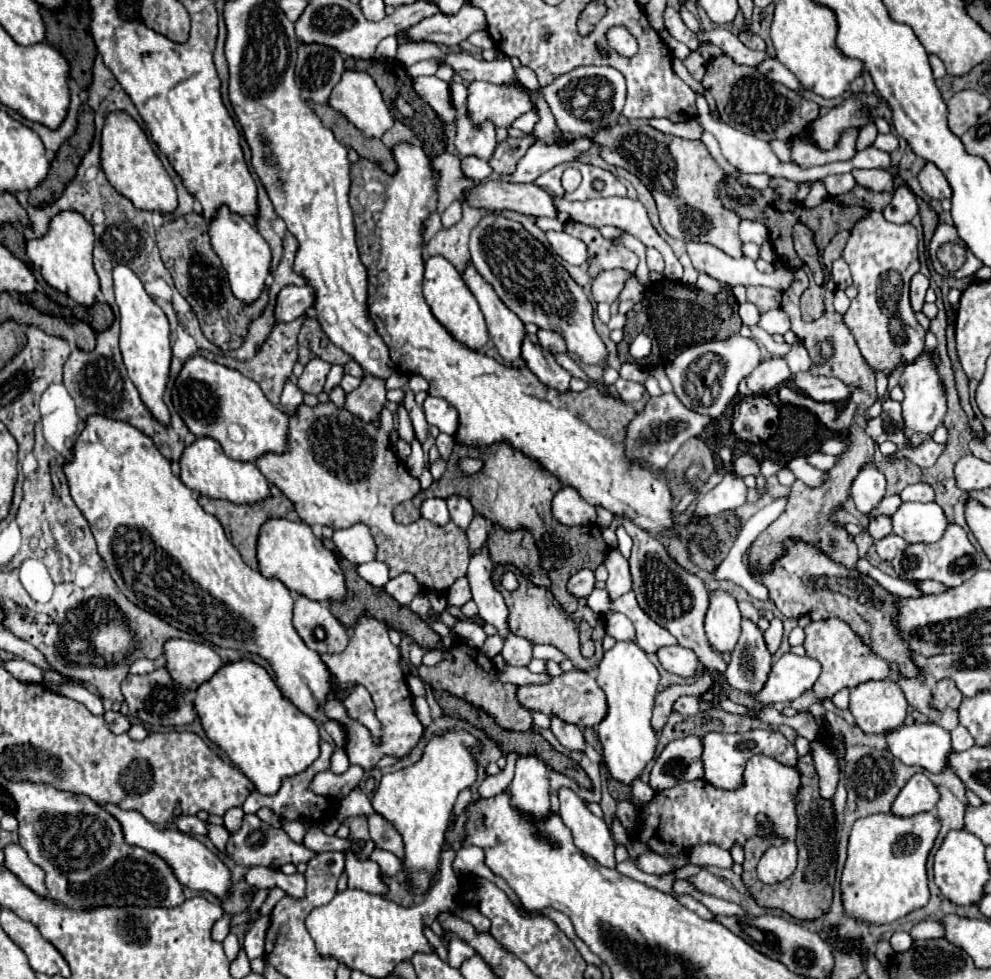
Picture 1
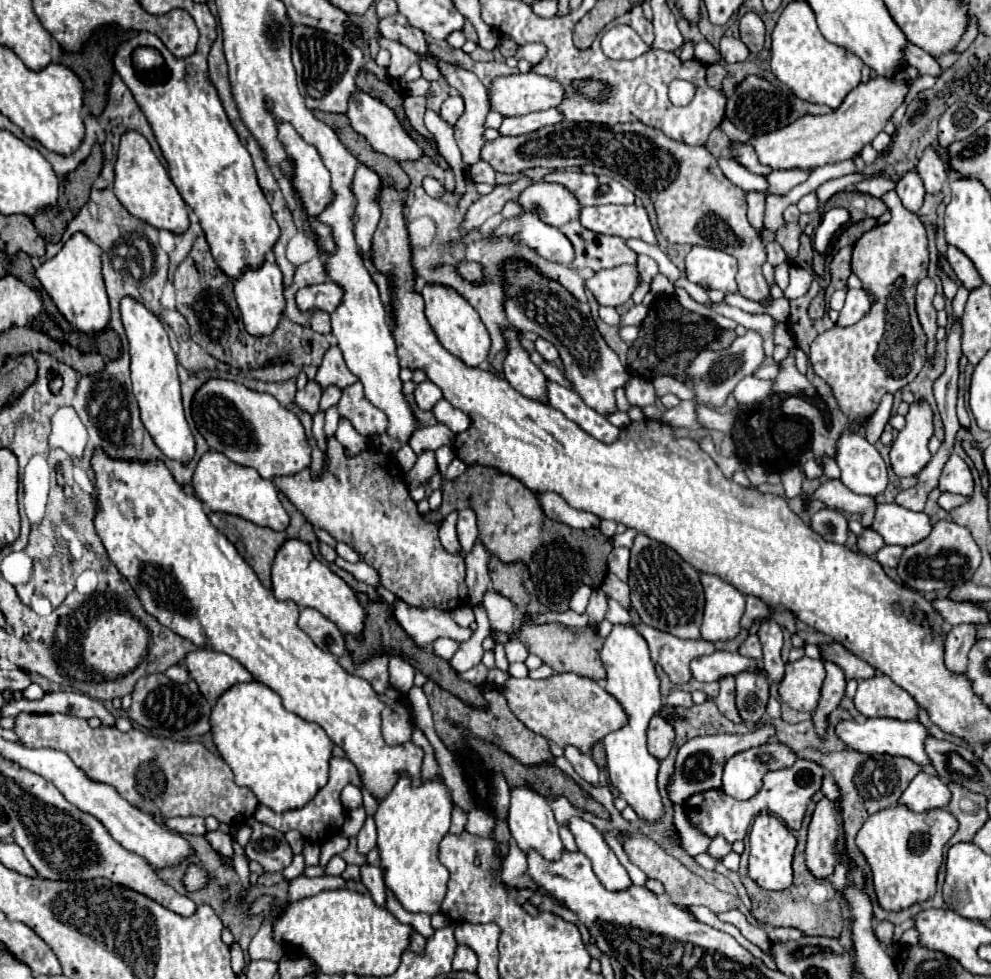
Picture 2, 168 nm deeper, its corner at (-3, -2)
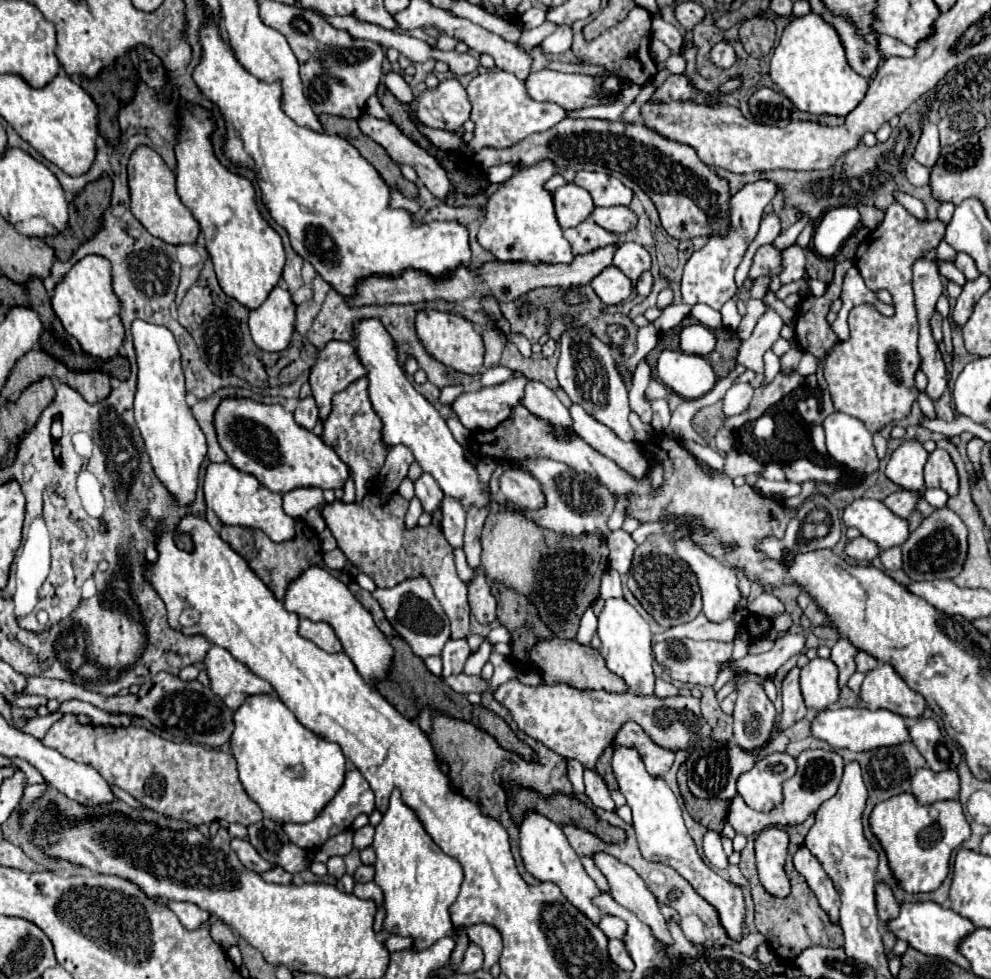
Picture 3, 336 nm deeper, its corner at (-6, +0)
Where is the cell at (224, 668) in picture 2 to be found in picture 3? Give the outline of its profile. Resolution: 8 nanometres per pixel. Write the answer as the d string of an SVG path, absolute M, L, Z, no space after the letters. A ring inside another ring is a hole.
M211 646L205 656L205 670L211 680L211 690L221 700L237 710L249 696L273 694L273 686L255 676L243 662L233 658L225 648Z

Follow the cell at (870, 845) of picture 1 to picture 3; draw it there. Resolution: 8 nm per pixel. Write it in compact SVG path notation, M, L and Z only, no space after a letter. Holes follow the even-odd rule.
M911 792L879 802L873 808L869 822L889 858L895 878L909 894L937 890L949 872L951 852L971 836L971 828L959 800L943 800L923 806Z

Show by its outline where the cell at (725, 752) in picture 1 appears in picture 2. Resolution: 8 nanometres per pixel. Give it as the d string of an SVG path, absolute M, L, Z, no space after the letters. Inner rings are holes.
M766 742L738 752L724 764L722 790L738 800L748 800L760 790L764 770L790 768L796 760L796 752L782 742Z

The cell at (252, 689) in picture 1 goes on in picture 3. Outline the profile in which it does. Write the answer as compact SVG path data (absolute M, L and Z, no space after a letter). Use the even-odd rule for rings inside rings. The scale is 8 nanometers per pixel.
M275 694L249 696L245 704L235 712L233 720L235 720L235 732L231 736L231 752L239 764L239 780L249 798L257 802L265 818L275 820L277 824L311 822L343 786L347 760L341 748L333 742L325 742L323 738L307 730L303 724L299 724L295 714Z

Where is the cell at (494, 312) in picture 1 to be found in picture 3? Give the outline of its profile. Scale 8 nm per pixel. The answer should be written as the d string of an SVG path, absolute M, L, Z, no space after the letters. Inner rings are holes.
M531 380L527 384L523 406L537 418L559 428L559 432L555 432L555 436L563 436L563 430L573 428L569 410L561 404L561 400L555 396L555 392L549 390L545 384L541 384L539 380Z

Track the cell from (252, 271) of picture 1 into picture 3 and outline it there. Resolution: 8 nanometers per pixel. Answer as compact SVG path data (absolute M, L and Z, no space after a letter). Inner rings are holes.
M277 286L255 312L249 312L249 330L261 350L285 350L295 330L295 304L291 294Z

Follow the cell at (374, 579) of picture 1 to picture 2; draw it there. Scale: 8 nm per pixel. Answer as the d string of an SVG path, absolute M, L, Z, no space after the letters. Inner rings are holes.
M336 558L334 562L336 562L342 570L350 572L356 580L360 580L360 582L372 586L372 588L378 588L378 586L380 586L380 576L378 576L378 572L376 572L372 566L368 566L364 560L360 560L360 562L356 562L356 564L350 564L350 562L342 560L342 558Z

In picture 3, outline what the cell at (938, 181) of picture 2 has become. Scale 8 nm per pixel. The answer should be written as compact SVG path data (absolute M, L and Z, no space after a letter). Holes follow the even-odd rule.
M927 118L923 120L921 126L921 138L915 146L913 158L921 164L925 164L927 168L931 168L931 164L935 164L935 160L939 158L939 134L937 134L937 126L933 122L929 122Z

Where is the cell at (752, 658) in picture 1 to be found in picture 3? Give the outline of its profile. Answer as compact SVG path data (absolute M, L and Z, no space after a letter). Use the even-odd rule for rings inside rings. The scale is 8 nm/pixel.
M743 682L733 712L733 742L743 750L767 746L775 734L775 706L757 682Z

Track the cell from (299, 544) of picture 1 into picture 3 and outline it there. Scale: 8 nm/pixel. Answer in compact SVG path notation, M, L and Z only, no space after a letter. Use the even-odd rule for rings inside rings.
M309 568L307 572L303 572L299 580L289 584L283 602L285 608L297 614L299 618L307 618L311 622L327 622L341 640L343 652L351 658L357 672L367 684L373 686L375 682L381 682L387 676L393 664L393 648L387 636L375 626L373 616L361 606L361 602L349 592L349 588L341 580L331 576L327 570Z

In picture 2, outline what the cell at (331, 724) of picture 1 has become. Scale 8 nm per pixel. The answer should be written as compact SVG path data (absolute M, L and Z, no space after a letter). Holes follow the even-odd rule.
M362 783L361 792L363 796L363 806L365 808L366 814L368 816L374 816L378 808L378 801L365 789L364 784Z

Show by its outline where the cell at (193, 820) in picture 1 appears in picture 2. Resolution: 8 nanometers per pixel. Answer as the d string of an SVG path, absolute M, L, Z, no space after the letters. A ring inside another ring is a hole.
M214 830L214 832L206 832L204 838L208 840L208 844L222 856L232 856L232 844L230 844L230 836L220 832L220 830Z

